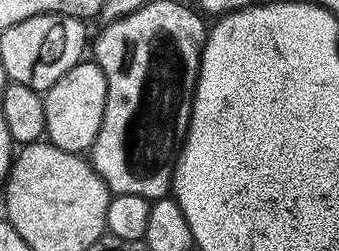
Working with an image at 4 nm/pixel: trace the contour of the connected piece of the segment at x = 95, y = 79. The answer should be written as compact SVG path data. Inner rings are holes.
M79 62L76 66L72 66L44 93L45 139L49 143L60 146L60 150L79 154L89 153L104 118L107 94L108 86L104 78L104 70L100 70L98 64Z

